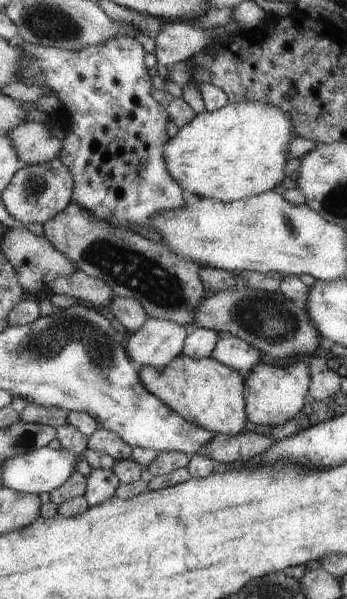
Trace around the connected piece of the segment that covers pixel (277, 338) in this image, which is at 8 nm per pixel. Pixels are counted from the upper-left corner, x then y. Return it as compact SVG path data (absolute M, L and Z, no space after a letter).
M240 285L233 289L205 293L199 307L193 313L191 325L215 330L220 335L243 338L261 353L273 359L291 359L320 352L321 335L311 321L305 307L296 308L295 302L283 292L266 292Z

